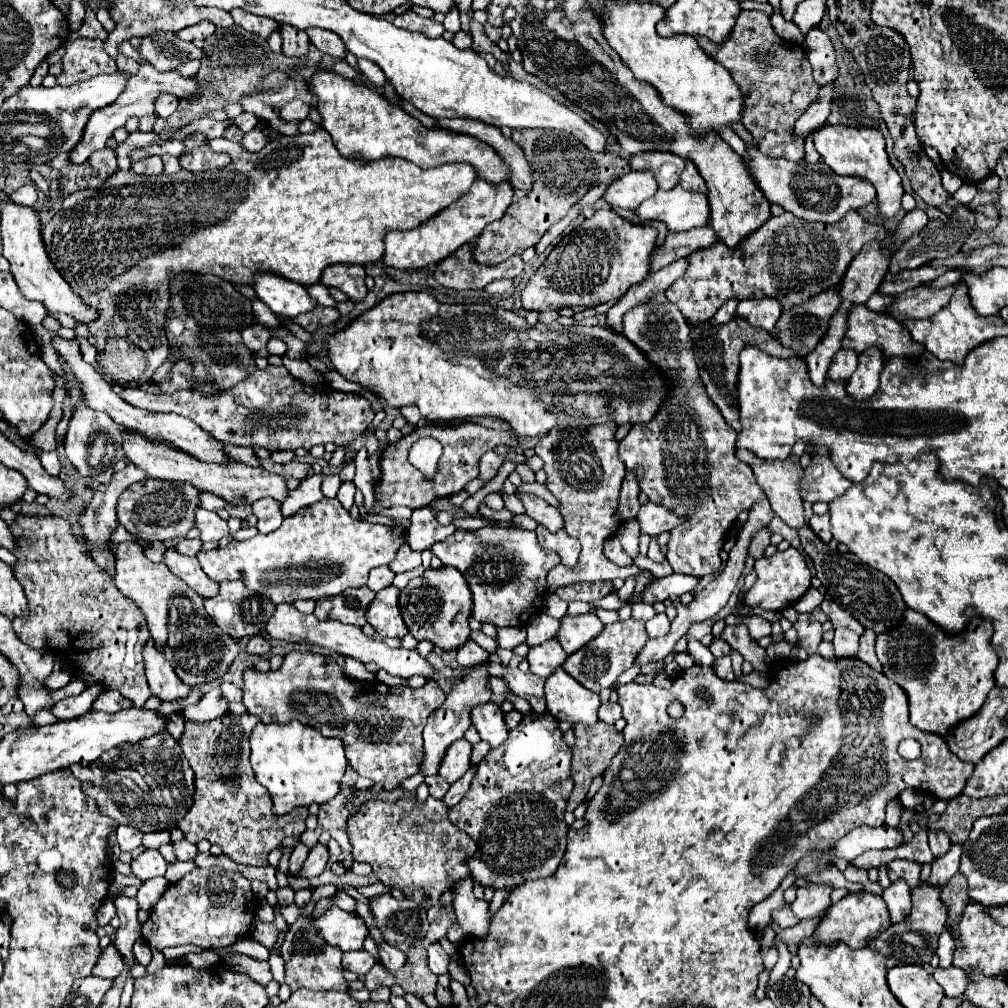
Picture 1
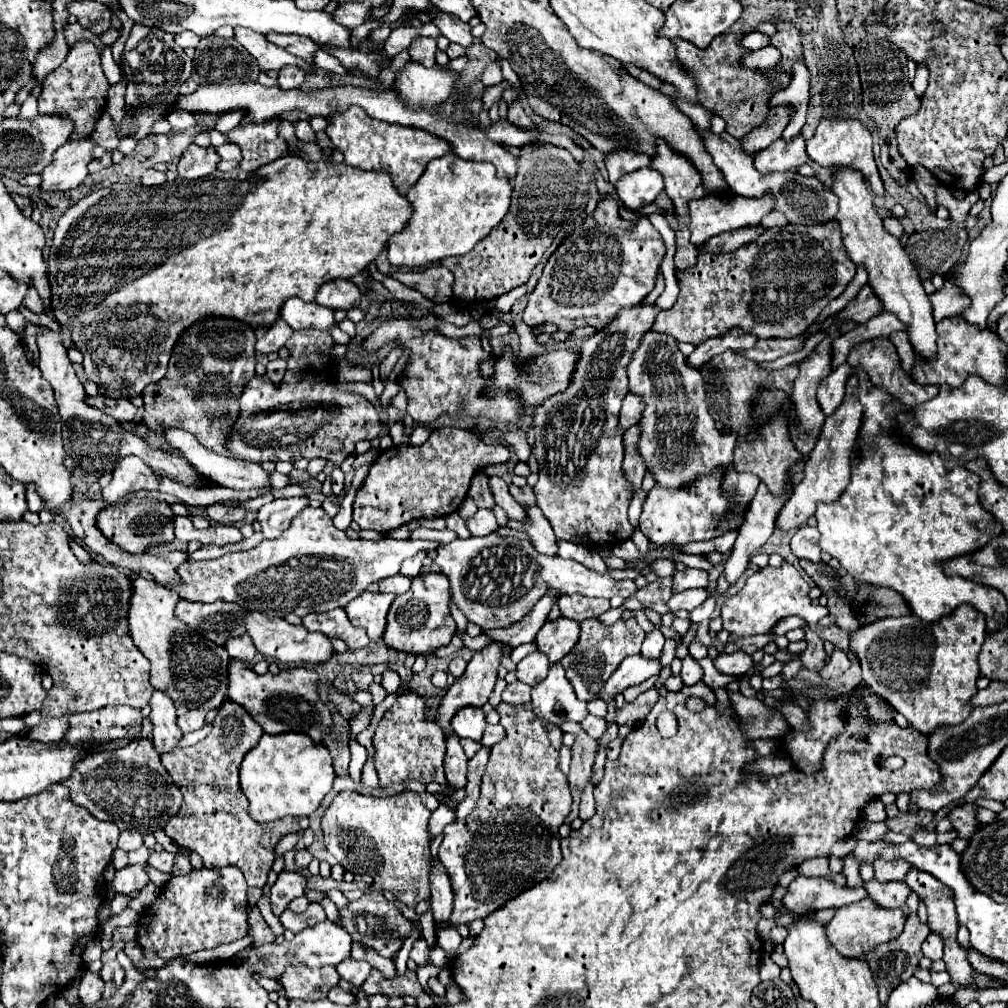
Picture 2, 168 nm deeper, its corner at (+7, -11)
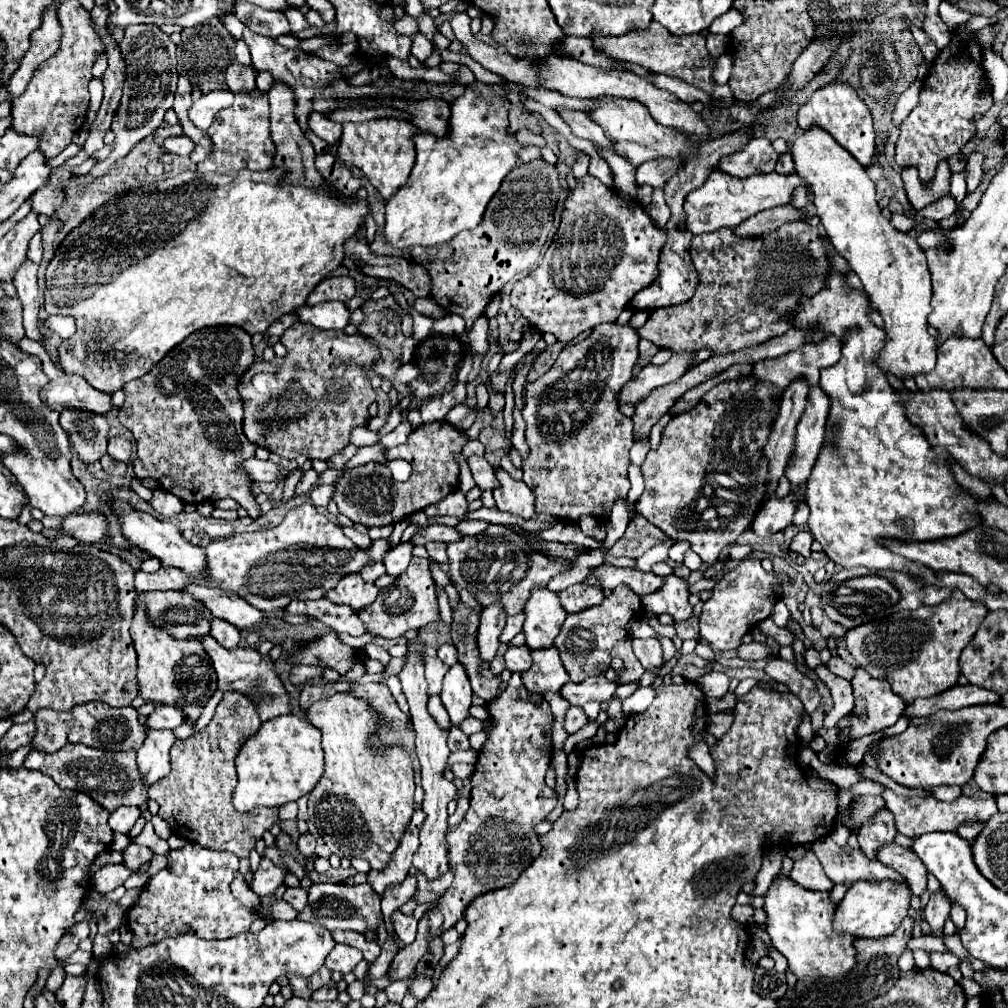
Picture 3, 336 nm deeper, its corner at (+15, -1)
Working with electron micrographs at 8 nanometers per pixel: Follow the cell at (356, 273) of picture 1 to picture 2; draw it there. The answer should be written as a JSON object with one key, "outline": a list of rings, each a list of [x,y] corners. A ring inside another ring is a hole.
{"outline":[[[334,279],[332,283],[324,283],[316,295],[316,303],[330,309],[350,309],[360,305],[360,289],[346,279]]]}

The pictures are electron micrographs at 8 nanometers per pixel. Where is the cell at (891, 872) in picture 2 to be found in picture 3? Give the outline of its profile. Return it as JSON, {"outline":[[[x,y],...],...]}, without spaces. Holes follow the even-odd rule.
{"outline":[[[882,807],[874,817],[870,817],[866,823],[860,825],[860,829],[858,829],[860,849],[866,853],[866,857],[876,859],[878,847],[894,843],[896,833],[898,831],[896,831],[892,813],[886,807]]]}

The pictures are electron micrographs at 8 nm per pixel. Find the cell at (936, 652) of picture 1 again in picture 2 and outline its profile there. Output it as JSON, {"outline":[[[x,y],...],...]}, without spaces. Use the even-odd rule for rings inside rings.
{"outline":[[[960,605],[952,615],[940,619],[938,623],[926,623],[914,615],[906,615],[906,617],[888,617],[888,619],[880,619],[876,623],[870,623],[870,625],[864,625],[860,629],[856,629],[850,637],[850,647],[856,651],[858,659],[860,659],[860,667],[862,667],[862,679],[882,697],[886,699],[898,713],[902,713],[908,721],[910,721],[910,727],[914,727],[916,731],[920,731],[922,735],[930,735],[932,731],[936,731],[938,727],[942,725],[958,725],[962,723],[970,713],[972,713],[972,707],[968,707],[968,699],[972,699],[972,695],[976,695],[976,681],[980,677],[980,669],[978,669],[978,653],[984,645],[984,639],[986,639],[986,619],[980,611],[974,611],[972,605]]]}

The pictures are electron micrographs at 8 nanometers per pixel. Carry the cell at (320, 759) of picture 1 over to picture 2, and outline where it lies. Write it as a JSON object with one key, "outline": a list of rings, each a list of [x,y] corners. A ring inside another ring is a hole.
{"outline":[[[264,733],[240,767],[240,787],[250,801],[250,815],[258,823],[276,821],[286,815],[312,815],[332,789],[334,777],[330,751],[308,739],[304,733]]]}

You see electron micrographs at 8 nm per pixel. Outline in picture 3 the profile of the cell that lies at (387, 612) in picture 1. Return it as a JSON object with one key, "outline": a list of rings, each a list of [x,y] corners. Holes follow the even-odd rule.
{"outline":[[[358,573],[344,577],[338,581],[332,591],[328,591],[328,599],[340,605],[350,605],[354,611],[370,605],[378,595],[378,587],[374,583],[366,583]]]}

